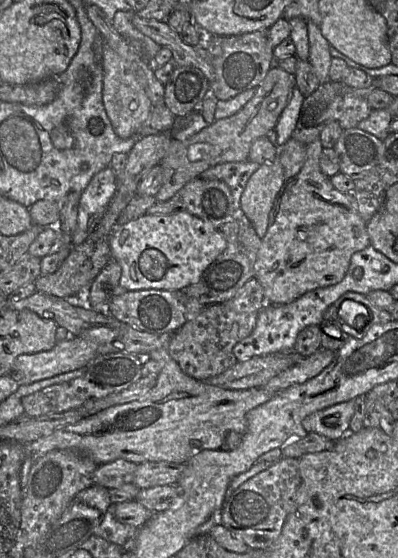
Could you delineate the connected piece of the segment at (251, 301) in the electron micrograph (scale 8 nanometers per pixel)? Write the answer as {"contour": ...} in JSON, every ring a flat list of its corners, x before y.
{"contour":[[254,276,233,298,224,303,205,306,199,314,188,319,176,330,168,344,170,356,185,374,197,380,206,381,210,377,223,373,238,362,233,348,251,334,259,312,265,305,263,288]]}

